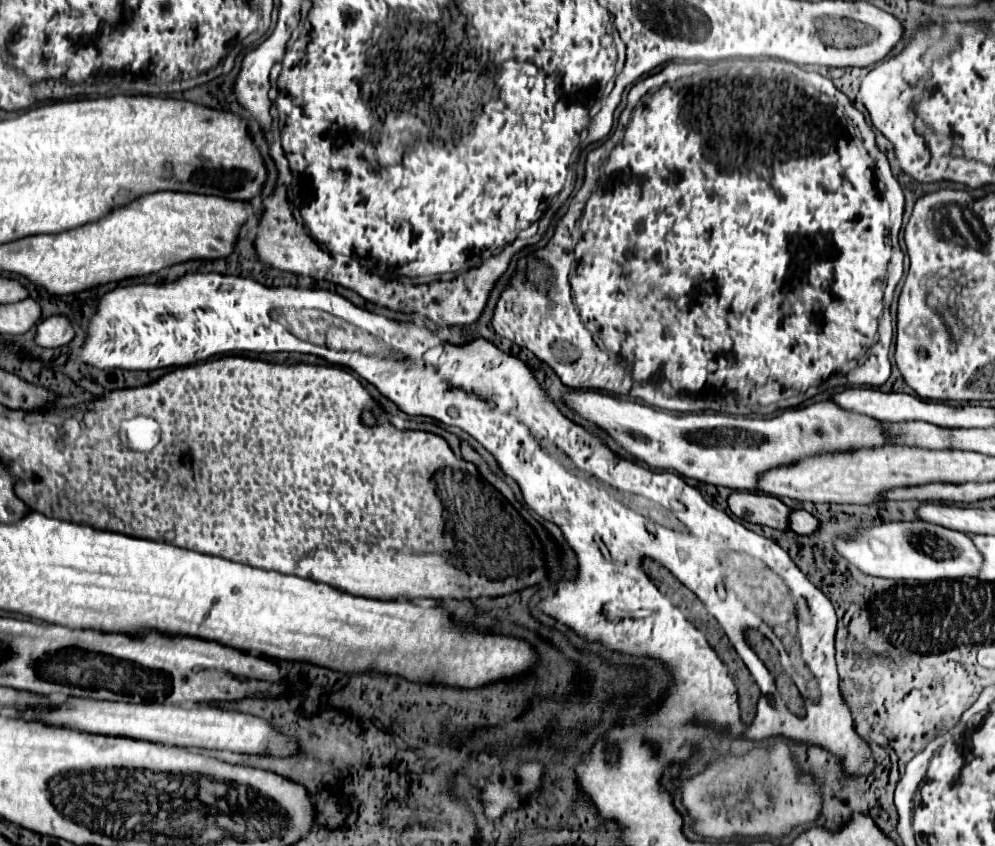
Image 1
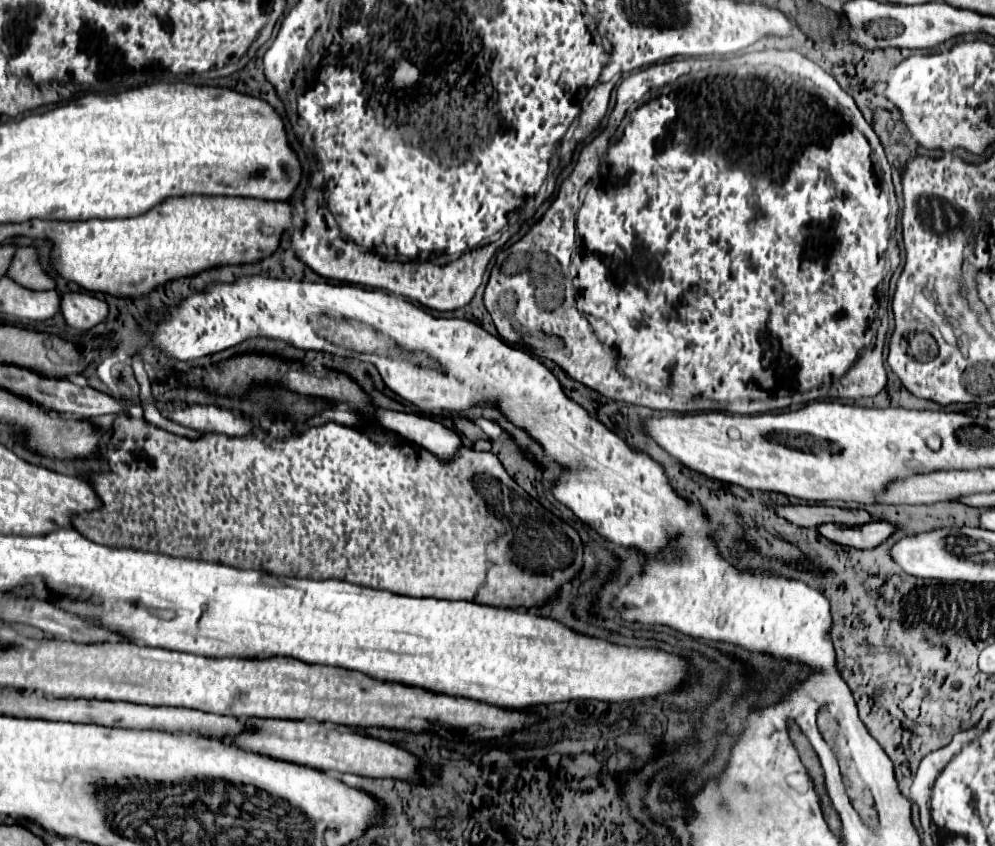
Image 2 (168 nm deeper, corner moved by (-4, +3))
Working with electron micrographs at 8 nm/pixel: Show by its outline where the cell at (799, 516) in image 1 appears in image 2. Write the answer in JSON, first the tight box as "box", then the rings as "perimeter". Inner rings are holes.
{"box":[818,521,896,549],"perimeter":[[[872,521],[870,525],[856,525],[856,527],[848,525],[818,527],[818,533],[822,533],[826,539],[854,549],[874,549],[880,543],[884,543],[894,531],[896,527],[886,521]]]}

